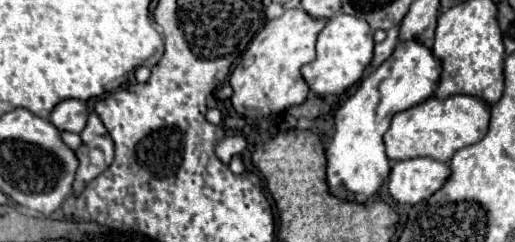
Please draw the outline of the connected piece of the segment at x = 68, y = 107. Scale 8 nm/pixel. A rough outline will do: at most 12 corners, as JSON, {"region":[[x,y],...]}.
{"region":[[80,99],[58,103],[50,121],[60,131],[80,133],[88,107]]}

